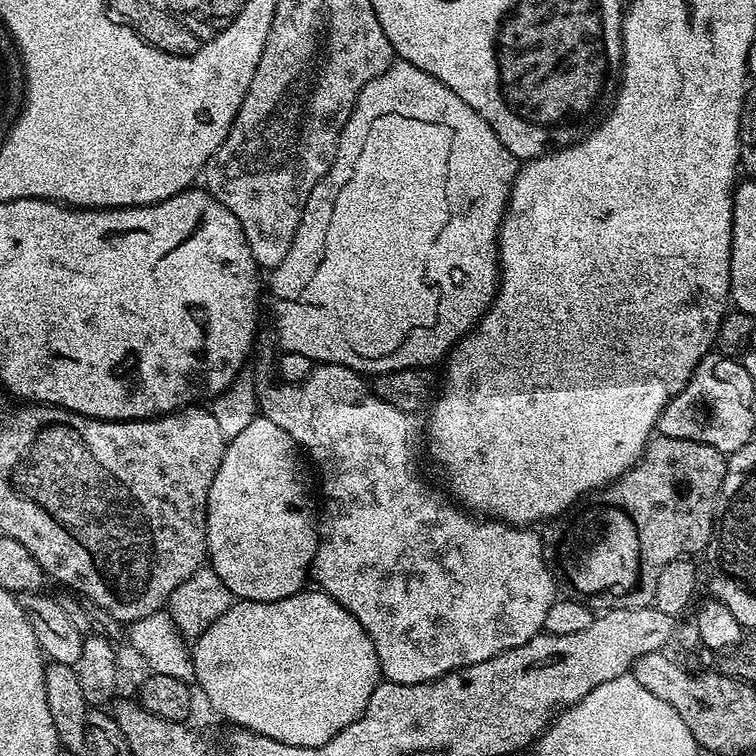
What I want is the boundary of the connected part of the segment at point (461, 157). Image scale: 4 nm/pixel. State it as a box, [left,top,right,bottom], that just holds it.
[271,58,518,374]

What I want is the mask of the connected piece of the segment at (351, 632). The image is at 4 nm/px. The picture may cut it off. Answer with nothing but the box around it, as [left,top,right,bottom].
[190,590,382,746]

